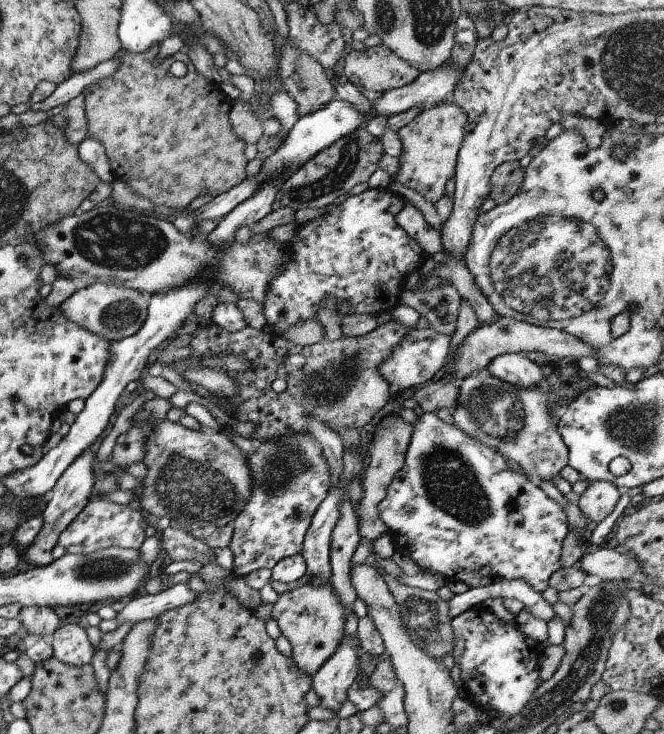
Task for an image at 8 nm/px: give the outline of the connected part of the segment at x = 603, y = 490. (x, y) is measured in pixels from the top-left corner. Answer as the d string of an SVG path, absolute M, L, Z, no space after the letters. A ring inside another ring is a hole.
M603 480L588 481L588 484L578 496L576 505L589 523L599 524L607 514L611 513L621 492L611 482L603 482Z

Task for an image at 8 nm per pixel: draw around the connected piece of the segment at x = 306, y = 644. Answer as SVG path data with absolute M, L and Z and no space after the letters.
M330 583L325 586L302 585L294 590L281 593L270 612L271 620L274 620L279 628L281 636L284 636L291 646L291 660L295 668L312 677L323 663L339 648L345 624L345 608L335 600L337 594L333 592Z

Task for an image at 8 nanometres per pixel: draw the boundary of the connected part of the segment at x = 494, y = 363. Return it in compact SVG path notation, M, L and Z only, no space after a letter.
M524 353L495 356L486 369L492 377L521 390L539 386L543 380L539 366L525 358Z

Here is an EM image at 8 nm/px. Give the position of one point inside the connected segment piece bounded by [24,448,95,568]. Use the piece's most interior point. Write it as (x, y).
(70, 493)

